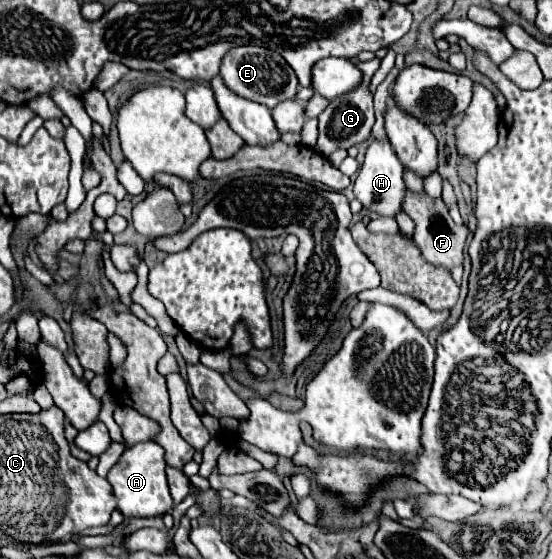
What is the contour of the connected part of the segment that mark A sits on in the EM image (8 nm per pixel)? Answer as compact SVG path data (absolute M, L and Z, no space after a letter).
M153 440L125 448L117 464L109 470L107 480L113 486L117 508L123 516L161 516L173 510L173 498L165 480L165 450Z

